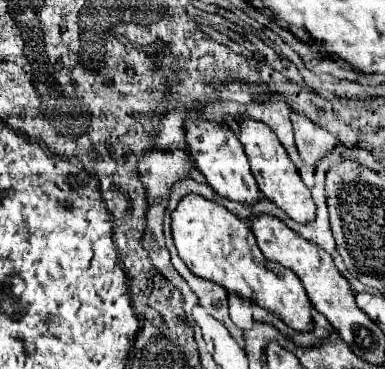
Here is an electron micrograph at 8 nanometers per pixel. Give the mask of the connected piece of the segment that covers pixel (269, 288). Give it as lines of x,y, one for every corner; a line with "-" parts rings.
194,193
182,197
172,211
172,237
180,259
194,275
220,283
226,291
234,291
236,295
274,311
296,331
312,329
310,299
300,279
280,263
266,259
248,225
220,203

